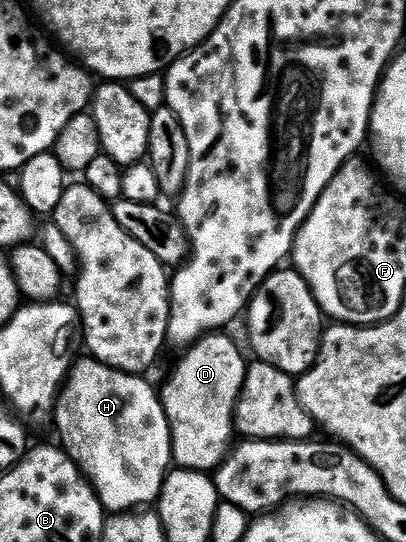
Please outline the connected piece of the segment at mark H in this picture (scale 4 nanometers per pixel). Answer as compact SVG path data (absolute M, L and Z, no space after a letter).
M92 358L84 359L85 360L78 359L73 367L69 369L69 374L65 377L65 383L61 386L61 395L57 397L55 417L57 416L57 432L61 435L61 440L59 440L60 447L64 448L71 459L77 463L77 467L80 468L86 480L92 483L93 489L96 490L97 496L101 499L101 505L105 508L106 513L120 514L130 510L141 510L146 506L156 505L157 501L161 499L161 491L165 485L165 477L169 475L171 469L174 467L171 426L169 425L167 414L161 405L158 389L156 387L152 388L152 386L145 381L146 377L144 375L120 372L98 360Z

